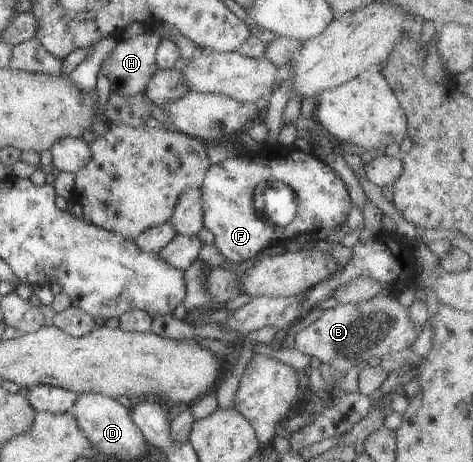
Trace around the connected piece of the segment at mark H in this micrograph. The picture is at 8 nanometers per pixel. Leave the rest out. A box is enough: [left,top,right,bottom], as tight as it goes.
[100,32,161,95]

